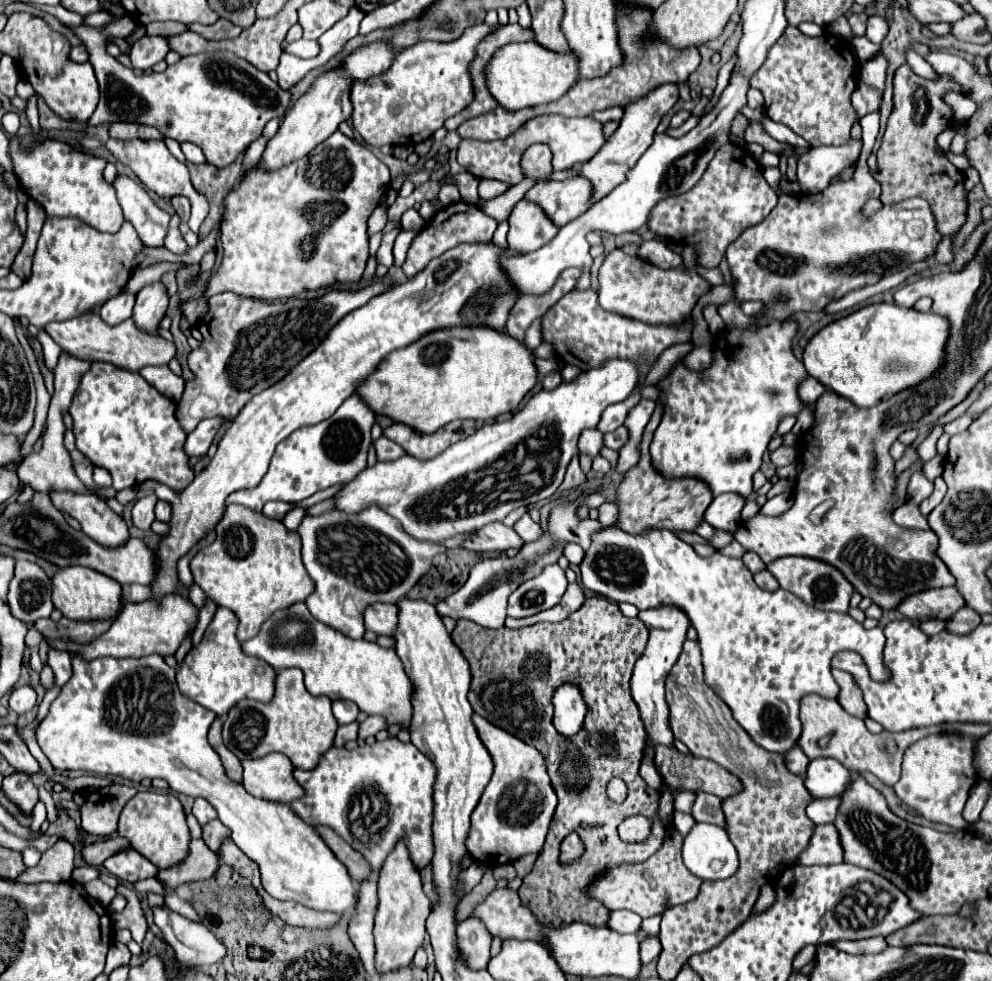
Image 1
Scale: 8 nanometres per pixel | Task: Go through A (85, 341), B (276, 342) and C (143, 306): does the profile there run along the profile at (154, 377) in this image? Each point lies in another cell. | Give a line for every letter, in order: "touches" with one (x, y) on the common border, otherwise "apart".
A: touches (153, 365)
B: touches (182, 392)
C: apart

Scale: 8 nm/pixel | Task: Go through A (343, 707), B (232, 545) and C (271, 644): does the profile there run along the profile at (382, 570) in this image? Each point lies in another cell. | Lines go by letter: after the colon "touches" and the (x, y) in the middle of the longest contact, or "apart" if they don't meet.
A: apart
B: touches (304, 566)
C: touches (328, 624)

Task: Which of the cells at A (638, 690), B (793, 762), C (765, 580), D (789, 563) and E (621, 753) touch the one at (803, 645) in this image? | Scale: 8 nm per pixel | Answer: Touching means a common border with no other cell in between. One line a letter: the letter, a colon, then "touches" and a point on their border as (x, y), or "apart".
A: touches (671, 605)
B: touches (790, 748)
C: touches (761, 587)
D: touches (810, 604)
E: touches (606, 597)

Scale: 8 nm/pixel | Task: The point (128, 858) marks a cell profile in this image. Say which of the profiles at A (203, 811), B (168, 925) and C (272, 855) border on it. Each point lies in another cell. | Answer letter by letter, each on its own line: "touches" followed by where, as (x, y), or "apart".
A: apart
B: apart
C: apart

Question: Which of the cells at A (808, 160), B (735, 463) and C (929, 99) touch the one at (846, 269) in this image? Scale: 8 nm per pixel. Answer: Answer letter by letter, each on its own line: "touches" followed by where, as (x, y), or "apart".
A: touches (816, 193)
B: touches (758, 326)
C: touches (930, 207)

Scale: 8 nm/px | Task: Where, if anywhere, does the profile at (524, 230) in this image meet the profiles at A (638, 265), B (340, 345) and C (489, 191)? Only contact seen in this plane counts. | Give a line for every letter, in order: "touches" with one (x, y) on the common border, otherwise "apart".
A: apart
B: touches (514, 249)
C: apart

